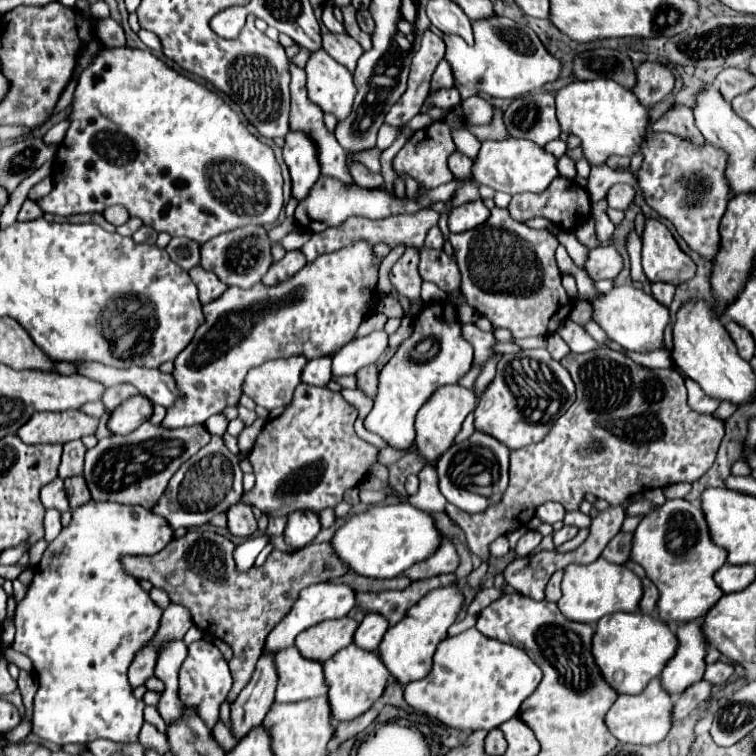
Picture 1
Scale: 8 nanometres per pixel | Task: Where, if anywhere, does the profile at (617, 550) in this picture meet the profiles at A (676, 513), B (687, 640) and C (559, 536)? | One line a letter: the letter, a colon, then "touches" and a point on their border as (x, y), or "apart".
A: touches (631, 545)
B: apart
C: apart

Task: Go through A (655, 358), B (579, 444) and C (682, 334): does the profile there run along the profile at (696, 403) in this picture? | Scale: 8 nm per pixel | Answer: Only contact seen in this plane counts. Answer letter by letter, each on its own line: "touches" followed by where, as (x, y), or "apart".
A: apart
B: touches (688, 403)
C: touches (702, 389)

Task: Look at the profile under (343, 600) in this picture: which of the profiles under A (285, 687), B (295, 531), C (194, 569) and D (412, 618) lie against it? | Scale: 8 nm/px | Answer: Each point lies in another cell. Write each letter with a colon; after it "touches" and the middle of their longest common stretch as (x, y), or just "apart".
A: touches (283, 648)
B: apart
C: touches (292, 605)
D: apart

